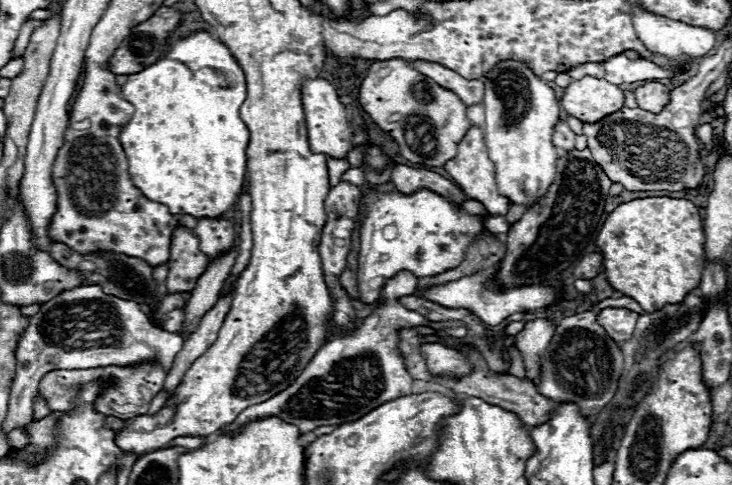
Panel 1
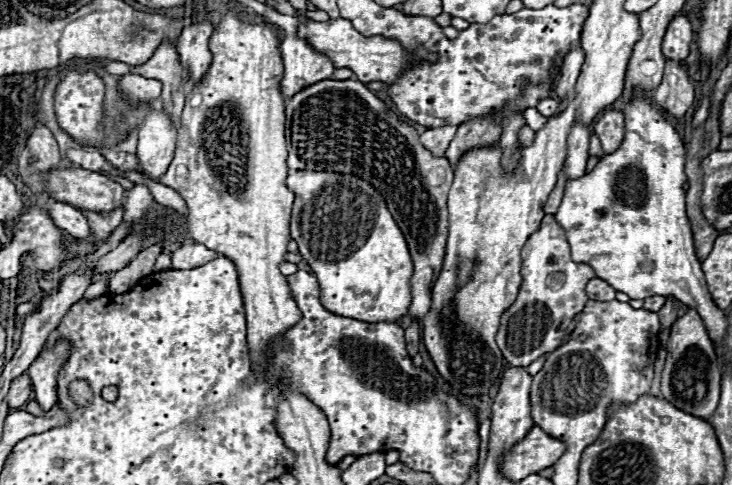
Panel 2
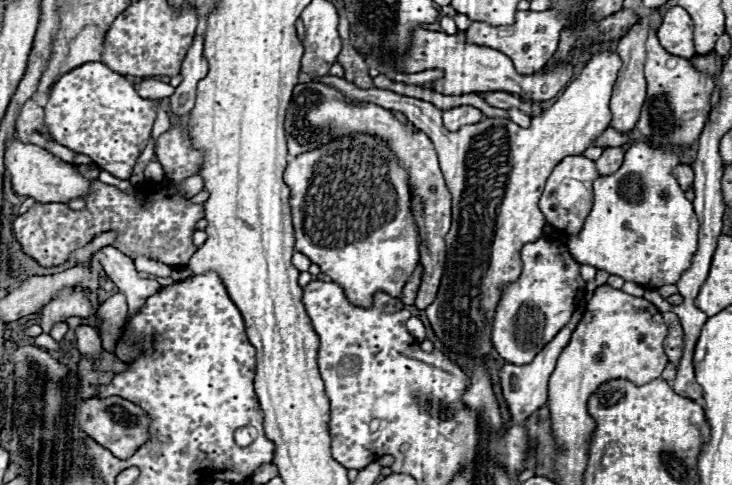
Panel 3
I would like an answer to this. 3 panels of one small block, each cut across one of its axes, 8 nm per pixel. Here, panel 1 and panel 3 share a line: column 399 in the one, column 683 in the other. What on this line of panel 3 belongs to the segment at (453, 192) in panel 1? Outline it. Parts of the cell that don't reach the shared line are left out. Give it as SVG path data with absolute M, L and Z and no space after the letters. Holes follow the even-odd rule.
M686 164L676 166L676 168L674 168L674 176L678 178L678 182L680 182L680 186L682 186L684 190L688 190L688 188L692 186L694 174L692 174L692 168L690 168L690 166L686 166Z

